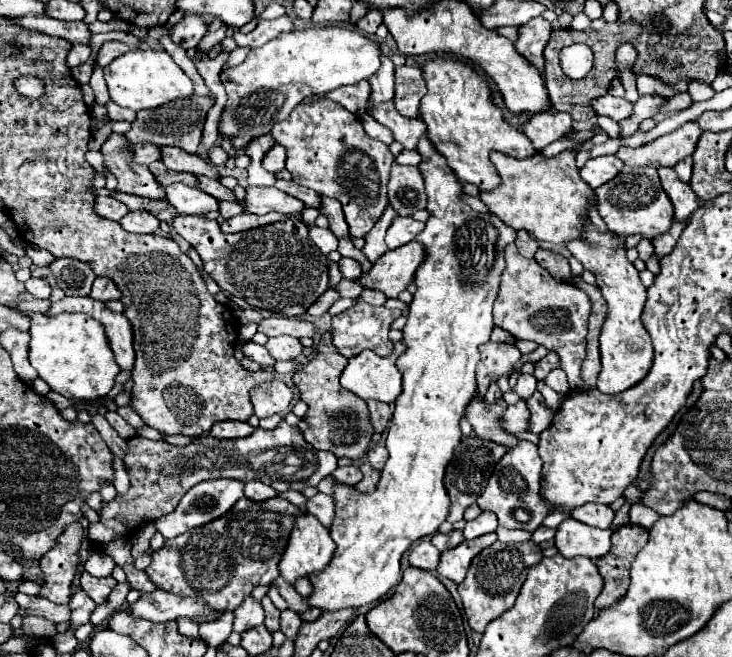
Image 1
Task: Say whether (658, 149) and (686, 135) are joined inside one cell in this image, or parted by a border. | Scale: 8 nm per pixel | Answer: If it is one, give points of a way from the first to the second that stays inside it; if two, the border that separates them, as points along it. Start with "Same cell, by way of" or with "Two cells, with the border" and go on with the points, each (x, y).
Same cell, by way of (672, 139)

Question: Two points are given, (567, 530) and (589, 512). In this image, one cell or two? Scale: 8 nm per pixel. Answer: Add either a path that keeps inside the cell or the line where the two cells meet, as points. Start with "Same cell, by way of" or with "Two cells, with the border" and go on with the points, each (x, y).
Two cells, with the border (572, 518), (577, 519), (579, 522), (586, 523), (587, 526), (599, 527), (600, 529), (610, 528)

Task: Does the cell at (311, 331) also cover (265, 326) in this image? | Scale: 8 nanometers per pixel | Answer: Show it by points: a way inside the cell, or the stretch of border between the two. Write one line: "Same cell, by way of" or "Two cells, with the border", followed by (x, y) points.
Same cell, by way of (267, 324)

